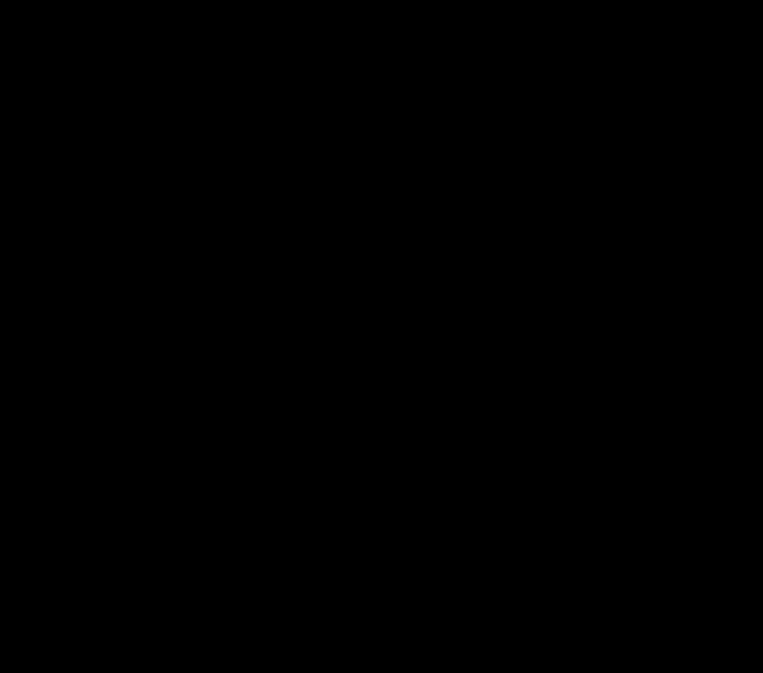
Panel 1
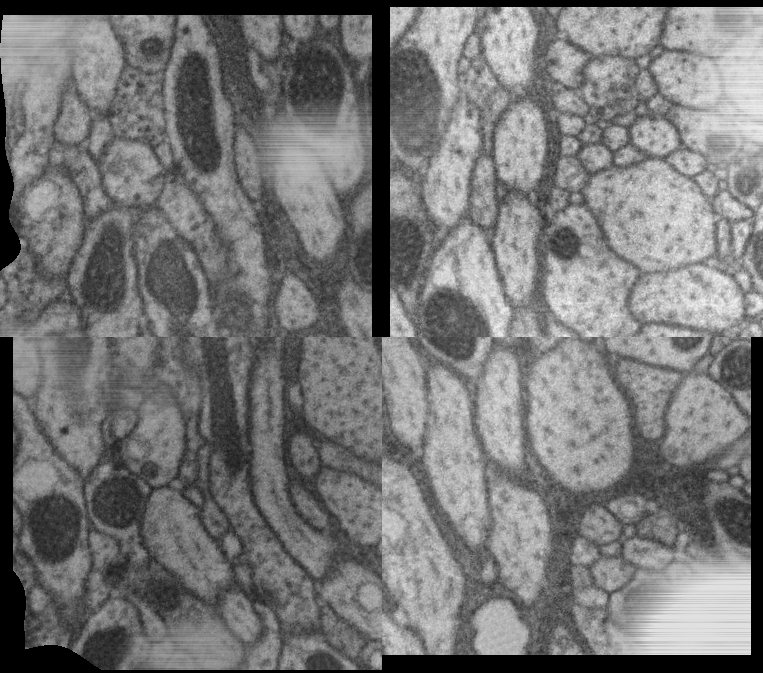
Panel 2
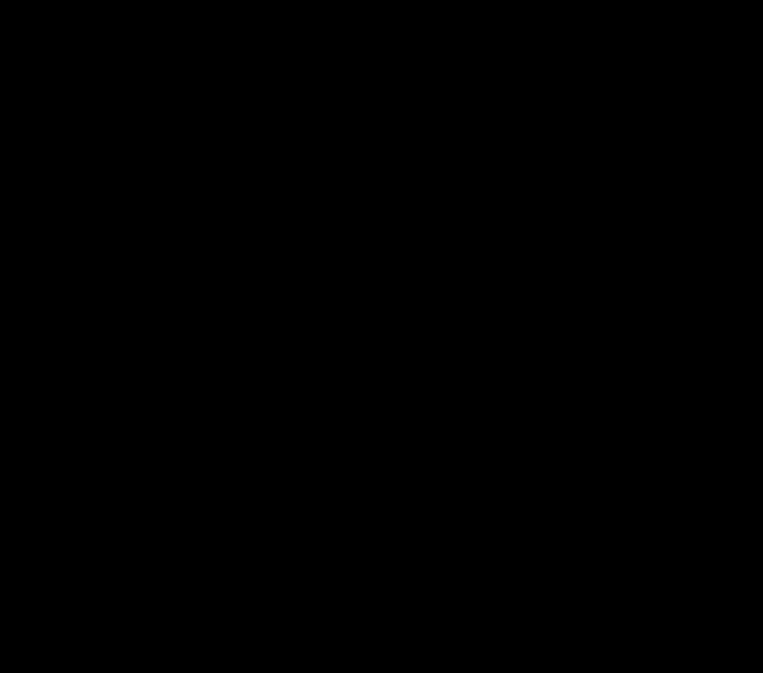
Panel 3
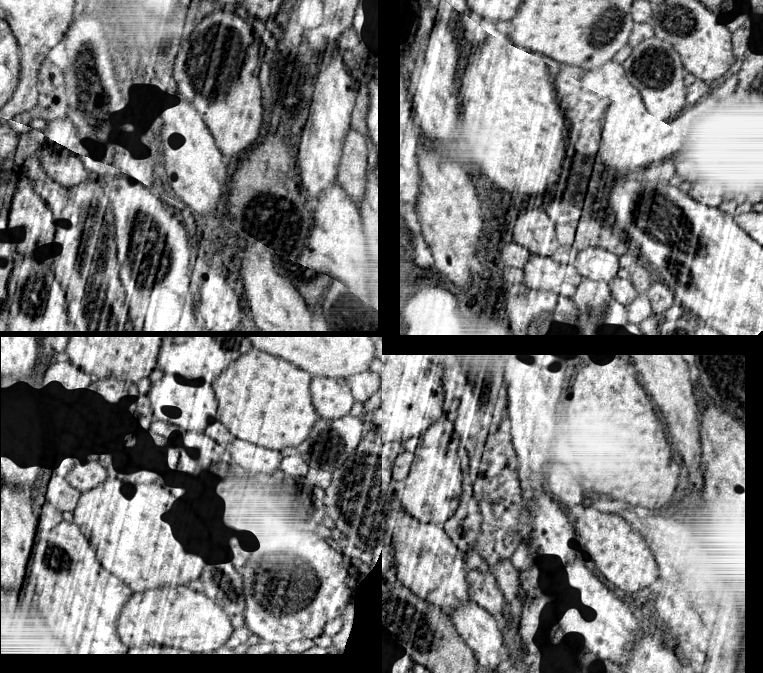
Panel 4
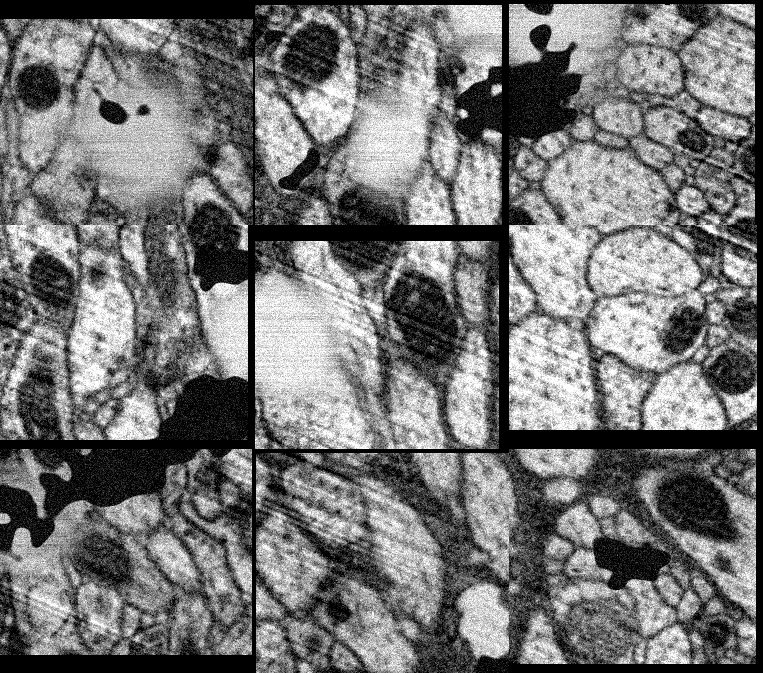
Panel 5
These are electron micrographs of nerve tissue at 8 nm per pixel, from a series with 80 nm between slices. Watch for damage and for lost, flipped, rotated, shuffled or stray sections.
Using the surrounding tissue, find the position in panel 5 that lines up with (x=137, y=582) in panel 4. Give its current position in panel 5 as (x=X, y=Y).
(x=611, y=231)

